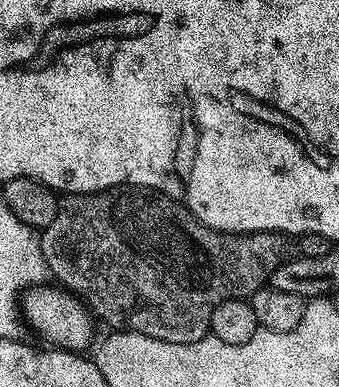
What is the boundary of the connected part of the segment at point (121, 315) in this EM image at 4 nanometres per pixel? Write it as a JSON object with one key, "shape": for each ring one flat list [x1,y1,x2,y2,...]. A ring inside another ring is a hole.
{"shape":[[110,187,107,191,97,191,94,195,66,195,58,204,58,212,52,225,45,227,40,238,47,272,53,278,55,275,62,282,59,284,65,290,71,295,77,295,99,320,102,318,110,326,110,329,135,331,169,343,195,343,207,338,211,334,210,322,218,305,228,299,245,300,259,291,262,286,269,284,270,275,276,269,280,269,280,265,299,258,298,241,293,235,285,235,279,231,251,231,249,235,226,235,222,231,213,231,210,227,205,227,200,220,195,219,187,207,183,207,178,200,141,187]]}

